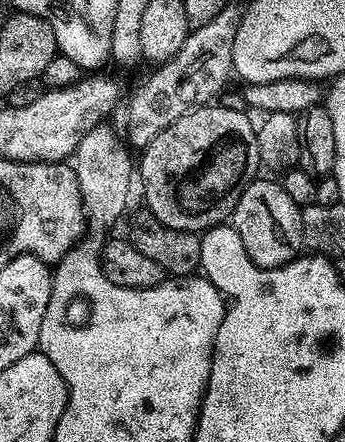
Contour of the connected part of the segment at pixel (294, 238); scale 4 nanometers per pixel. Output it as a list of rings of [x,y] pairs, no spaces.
[[[260,177],[249,184],[237,200],[235,211],[231,213],[230,225],[235,227],[237,236],[241,236],[241,244],[245,244],[245,252],[259,266],[273,268],[285,266],[294,258],[300,257],[303,245],[303,225],[301,224],[301,208],[289,200],[289,192],[278,181]]]

